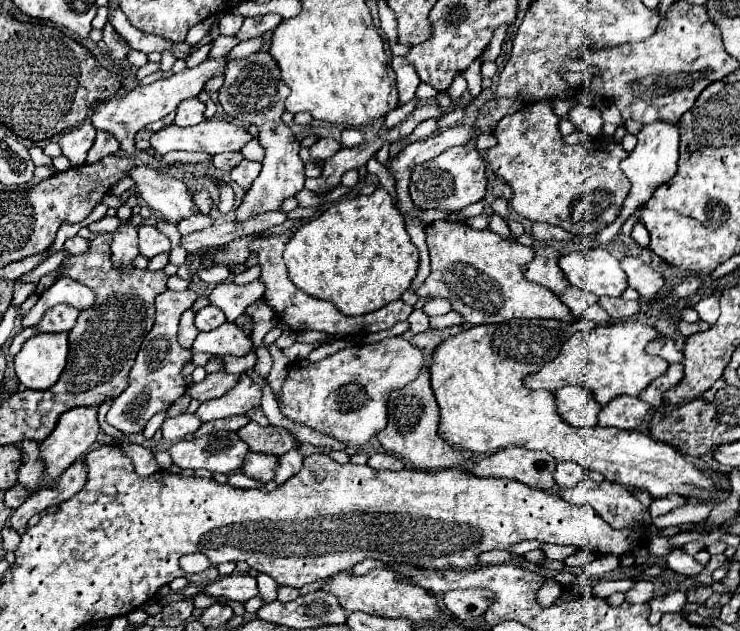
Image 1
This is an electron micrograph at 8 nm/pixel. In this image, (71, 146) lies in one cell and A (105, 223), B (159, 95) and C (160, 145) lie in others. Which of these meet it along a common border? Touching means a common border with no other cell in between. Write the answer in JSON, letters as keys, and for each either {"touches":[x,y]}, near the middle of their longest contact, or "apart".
{"A":"apart","B":{"touches":[92,125]},"C":"apart"}

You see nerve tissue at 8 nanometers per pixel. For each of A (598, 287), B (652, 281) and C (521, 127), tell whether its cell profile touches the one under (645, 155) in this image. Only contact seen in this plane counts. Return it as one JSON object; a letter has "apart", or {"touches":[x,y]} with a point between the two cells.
{"A":{"touches":[600,245]},"B":"apart","C":{"touches":[624,199]}}

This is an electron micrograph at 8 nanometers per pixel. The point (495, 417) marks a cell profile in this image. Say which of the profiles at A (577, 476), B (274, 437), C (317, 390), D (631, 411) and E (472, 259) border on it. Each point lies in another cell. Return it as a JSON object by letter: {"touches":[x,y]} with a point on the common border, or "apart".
{"A":{"touches":[573,462]},"B":"apart","C":{"touches":[432,360]},"D":{"touches":[616,427]},"E":{"touches":[525,318]}}

